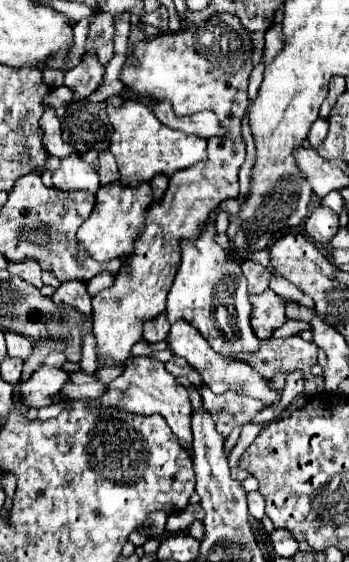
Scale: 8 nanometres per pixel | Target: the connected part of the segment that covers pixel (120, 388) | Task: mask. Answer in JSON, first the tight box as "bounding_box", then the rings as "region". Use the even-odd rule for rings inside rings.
{"bounding_box":[94,357,192,451],"region":[[[132,357],[126,363],[124,373],[114,379],[110,383],[110,391],[104,397],[94,399],[94,403],[102,403],[102,405],[114,405],[118,409],[126,409],[130,413],[138,413],[138,415],[162,415],[166,419],[166,423],[170,425],[170,429],[174,431],[174,435],[178,437],[180,445],[186,451],[190,449],[190,441],[192,441],[192,433],[190,433],[190,417],[192,417],[192,405],[188,399],[188,391],[180,385],[176,385],[174,375],[170,375],[164,367],[164,363],[150,359],[150,357]]]}

